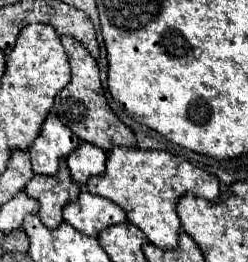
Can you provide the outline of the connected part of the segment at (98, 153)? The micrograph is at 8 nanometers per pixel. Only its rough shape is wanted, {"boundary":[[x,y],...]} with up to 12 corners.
{"boundary":[[81,143],[67,157],[71,177],[79,185],[103,175],[107,155]]}

